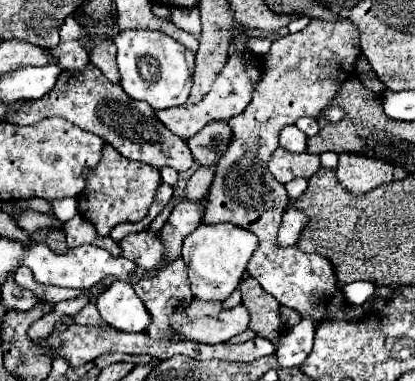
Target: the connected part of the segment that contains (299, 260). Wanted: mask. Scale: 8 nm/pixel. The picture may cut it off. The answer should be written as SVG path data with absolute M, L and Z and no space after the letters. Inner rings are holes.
M311 19L303 31L273 41L265 55L265 69L249 107L245 107L241 115L229 119L229 125L233 127L233 143L219 161L201 219L201 223L233 223L257 233L257 259L249 263L249 275L255 277L281 305L295 309L303 317L311 315L315 321L347 321L347 315L343 313L345 297L337 287L329 259L317 253L303 253L295 245L285 249L277 247L277 231L289 197L285 185L269 175L267 161L277 149L277 135L285 125L293 125L299 117L317 117L333 103L337 87L353 75L357 55L359 31L349 19L339 19L335 23Z

